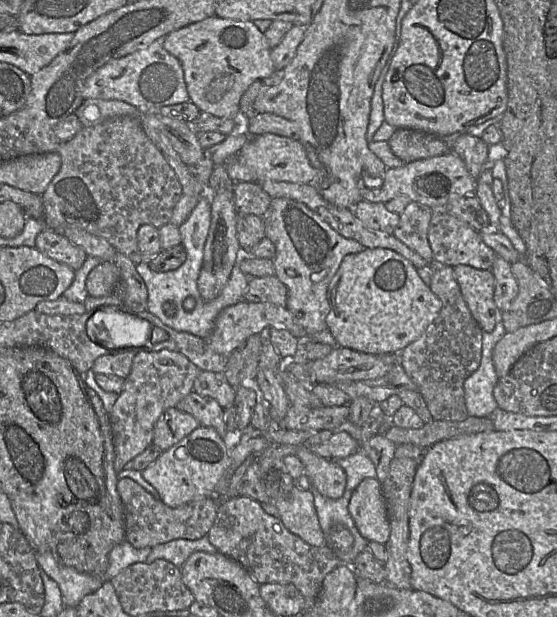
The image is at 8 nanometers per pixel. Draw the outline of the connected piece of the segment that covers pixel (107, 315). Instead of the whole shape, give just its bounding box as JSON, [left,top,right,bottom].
[86,306,151,349]

